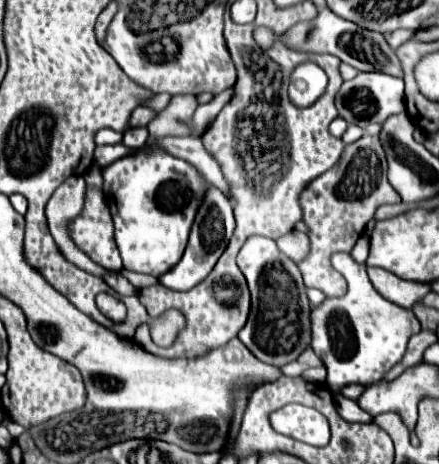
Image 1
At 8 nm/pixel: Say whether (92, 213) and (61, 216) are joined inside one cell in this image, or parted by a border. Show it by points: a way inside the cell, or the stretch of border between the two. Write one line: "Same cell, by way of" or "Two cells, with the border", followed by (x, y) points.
Two cells, with the border (88, 186), (83, 212), (69, 225), (69, 233), (73, 241), (79, 246), (79, 249), (91, 261), (100, 265), (101, 269), (108, 269), (108, 272)

